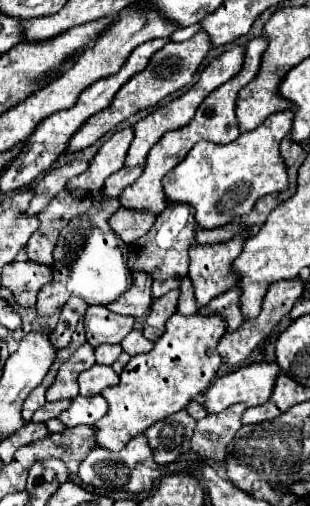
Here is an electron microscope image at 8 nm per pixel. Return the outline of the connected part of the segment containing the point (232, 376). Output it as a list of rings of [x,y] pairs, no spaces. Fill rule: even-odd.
[[[275,362],[237,368],[213,382],[213,386],[203,394],[203,408],[209,414],[217,414],[235,402],[245,402],[247,406],[265,404],[273,392],[277,372],[279,366]]]

